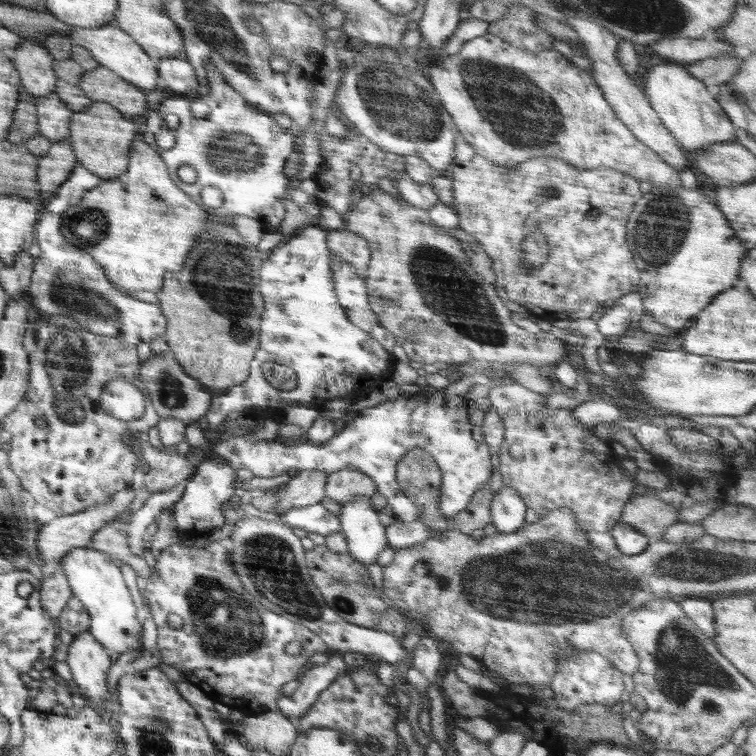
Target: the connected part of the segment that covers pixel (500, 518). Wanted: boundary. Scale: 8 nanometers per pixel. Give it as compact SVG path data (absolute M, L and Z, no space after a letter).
M506 484L493 494L491 502L491 522L497 533L511 534L521 530L526 523L524 516L527 506L514 488Z

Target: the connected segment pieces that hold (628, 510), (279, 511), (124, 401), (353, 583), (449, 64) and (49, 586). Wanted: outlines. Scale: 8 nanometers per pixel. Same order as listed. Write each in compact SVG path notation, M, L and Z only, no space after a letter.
M657 492L633 496L624 506L619 522L639 531L650 542L662 541L665 528L678 521L678 511L683 506L664 502Z
M306 470L293 473L282 488L274 491L278 505L272 513L282 517L290 508L311 507L325 498L327 476L323 471Z
M112 379L102 389L100 408L105 415L132 421L145 414L146 397L136 385L124 379Z
M325 545L305 551L305 561L313 583L318 587L325 603L344 620L371 629L390 633L403 640L408 622L399 612L386 605L374 590L368 569L356 562L350 554L332 552Z
M486 32L465 42L459 54L435 58L425 69L426 78L438 93L446 112L454 119L461 136L474 147L476 153L508 168L519 167L536 156L556 156L568 161L576 169L612 167L662 190L682 188L678 170L666 164L657 152L640 142L616 117L590 71L570 64L560 52L553 49L539 54L521 49Z
M58 567L54 575L42 578L40 605L55 619L60 616L66 603L73 597L72 589L64 576L64 569Z

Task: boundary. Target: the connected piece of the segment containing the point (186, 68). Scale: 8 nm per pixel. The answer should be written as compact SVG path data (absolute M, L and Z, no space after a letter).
M182 57L160 59L158 76L168 88L180 94L196 91L199 86L194 68Z

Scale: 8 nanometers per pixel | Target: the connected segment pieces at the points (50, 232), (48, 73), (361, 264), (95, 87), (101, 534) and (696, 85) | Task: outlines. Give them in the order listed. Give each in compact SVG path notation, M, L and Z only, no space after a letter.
M76 164L68 180L60 184L54 196L48 197L41 205L41 216L35 226L36 243L40 255L35 260L29 294L31 303L40 316L64 316L80 324L92 334L100 334L106 338L116 338L120 342L134 344L150 344L154 338L163 338L166 332L166 317L160 307L144 302L128 295L124 289L112 284L106 278L104 268L87 252L66 242L61 233L62 214L82 201L85 192L98 186L102 178Z
M22 39L20 46L6 50L6 54L16 65L20 73L20 84L26 91L35 97L54 93L57 76L52 64L55 59L48 49Z
M344 229L328 230L327 247L329 260L338 255L354 267L356 275L365 278L372 254L366 238Z
M101 65L84 73L78 86L95 102L111 104L124 116L140 121L148 110L147 91L140 89Z
M111 521L98 528L90 544L96 551L108 554L113 559L121 560L121 564L128 564L140 578L147 579L151 575L151 568L142 558L130 551L126 533L119 529L118 522Z
M657 64L648 68L645 94L662 124L686 151L700 152L716 142L737 141L736 130L722 105L708 93L706 85L685 70L684 64Z

